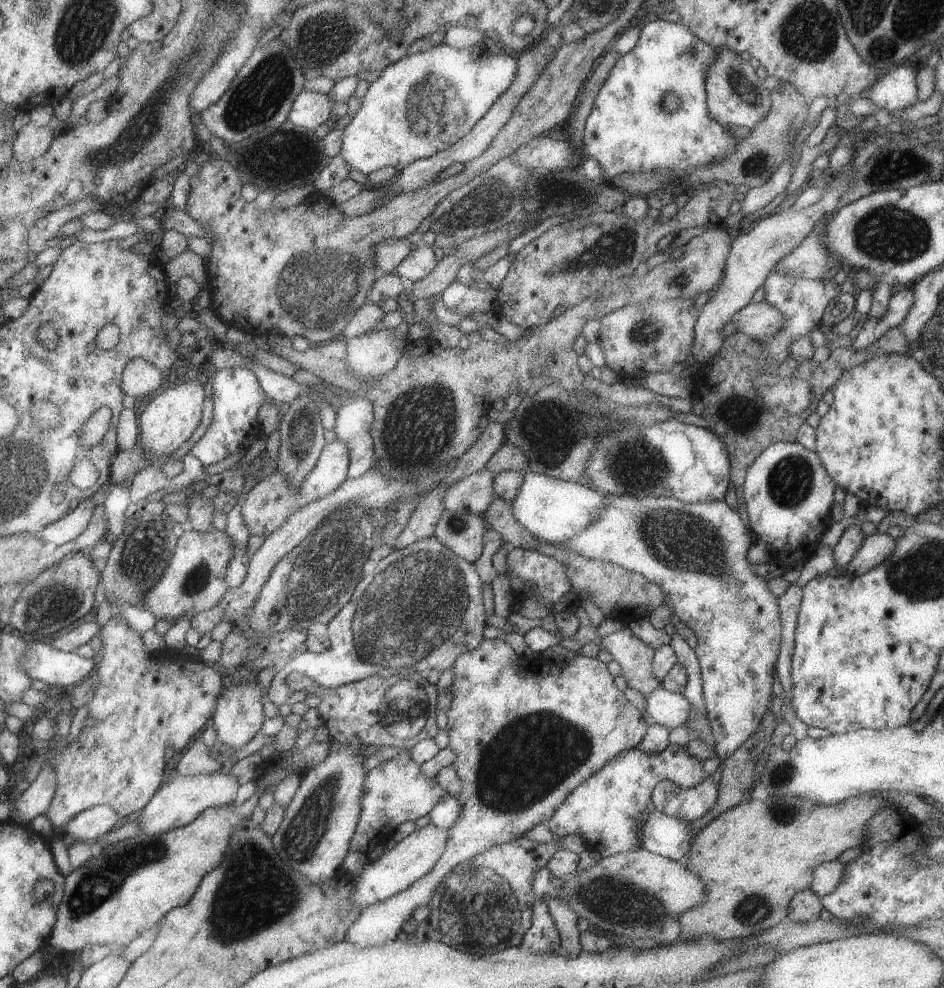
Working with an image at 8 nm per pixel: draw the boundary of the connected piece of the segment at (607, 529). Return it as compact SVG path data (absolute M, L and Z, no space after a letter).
M605 494L606 501L598 510L596 519L587 527L584 527L565 541L553 542L554 546L565 551L574 552L581 557L606 561L623 569L634 571L641 574L647 581L656 583L662 590L663 603L670 607L673 616L694 633L697 646L694 648L694 653L698 661L700 678L702 683L702 696L706 709L706 716L709 722L709 727L712 731L714 740L714 748L716 756L722 760L724 757L731 755L747 738L751 735L759 725L762 715L769 708L769 698L772 696L771 674L776 665L778 651L780 648L780 621L778 618L778 605L776 599L770 594L767 589L767 581L756 576L751 569L751 563L746 560L746 553L753 540L747 536L747 528L743 526L741 518L737 510L733 511L724 500L707 501L700 503L683 503L679 500L668 497L635 497L629 494L611 495Z

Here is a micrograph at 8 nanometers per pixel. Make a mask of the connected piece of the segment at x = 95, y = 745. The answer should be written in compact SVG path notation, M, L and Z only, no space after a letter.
M115 613L98 635L101 649L93 668L97 681L91 699L85 704L87 715L94 724L83 727L75 740L61 746L58 751L49 749L31 758L22 777L30 784L46 764L53 770L56 790L44 816L55 828L64 828L77 814L96 805L109 806L122 821L141 812L164 781L165 748L171 747L173 752L187 749L207 727L221 695L222 676L211 666L205 666L199 657L189 657L181 650L166 646L147 653L141 634Z

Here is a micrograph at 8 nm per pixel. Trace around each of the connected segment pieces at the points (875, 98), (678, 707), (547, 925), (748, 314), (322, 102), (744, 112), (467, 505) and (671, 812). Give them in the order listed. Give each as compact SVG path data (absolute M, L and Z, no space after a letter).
M907 61L900 66L891 68L885 75L881 75L869 87L867 99L877 109L885 109L888 113L910 108L917 99L916 68L913 61Z
M655 688L644 696L644 710L649 722L662 725L671 730L674 727L686 726L689 717L689 704L682 694L676 694Z
M537 897L533 902L531 924L525 931L520 945L533 952L553 951L559 948L559 931L548 912L545 898Z
M765 302L747 304L733 314L736 331L755 341L776 334L783 325L783 316Z
M302 91L293 100L287 118L293 126L303 126L303 130L315 130L320 124L331 123L331 100L316 91Z
M716 49L718 56L706 73L705 91L707 111L721 125L739 126L752 130L770 112L770 91L763 86L763 80L757 78L755 70L748 61L743 61L739 55L728 49Z
M476 471L449 483L442 495L443 511L481 516L495 497L492 476L489 472Z
M708 776L695 786L682 787L676 798L663 796L663 782L652 791L652 806L662 814L691 823L715 807L718 785Z

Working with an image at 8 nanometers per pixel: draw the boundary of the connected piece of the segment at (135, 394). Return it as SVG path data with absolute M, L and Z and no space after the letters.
M135 358L124 367L120 377L120 388L123 394L139 401L145 397L152 397L164 379L159 370L141 358Z

